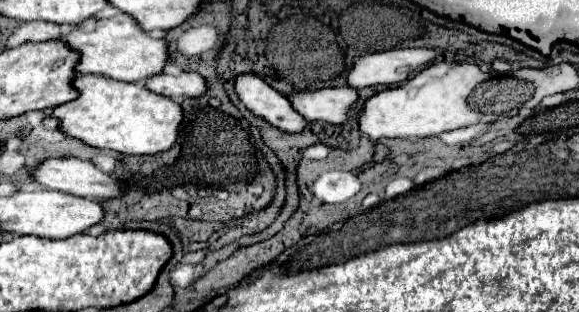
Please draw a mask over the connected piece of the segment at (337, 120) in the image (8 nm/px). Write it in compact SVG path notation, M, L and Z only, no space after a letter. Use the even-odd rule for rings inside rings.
M353 87L319 89L307 93L295 93L291 105L309 121L327 121L331 125L345 125L349 121L349 109L357 103L359 95Z

